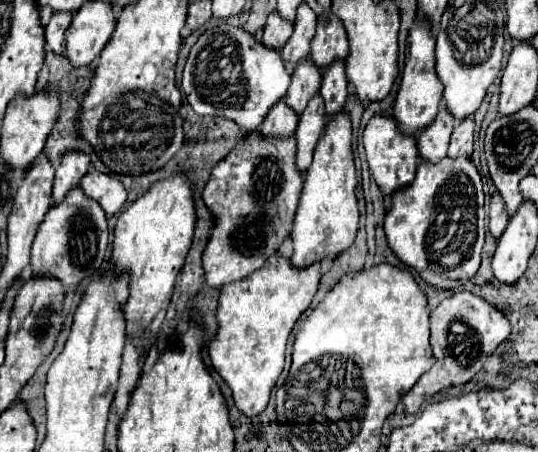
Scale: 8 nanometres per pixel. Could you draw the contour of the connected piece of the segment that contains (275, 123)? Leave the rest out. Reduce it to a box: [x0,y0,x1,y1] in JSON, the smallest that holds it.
[258,101,298,137]

